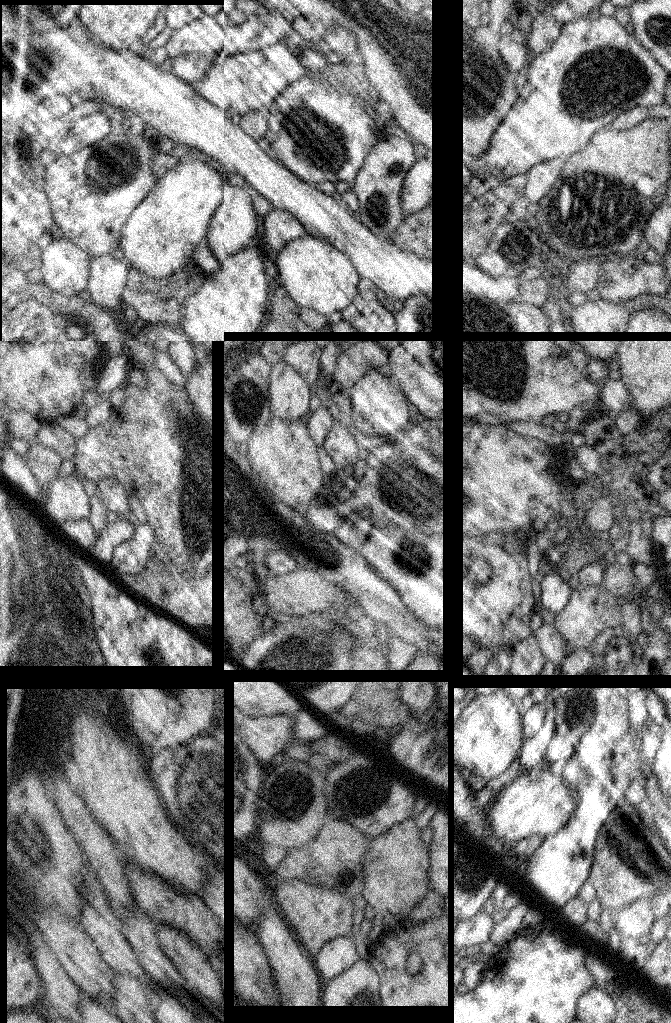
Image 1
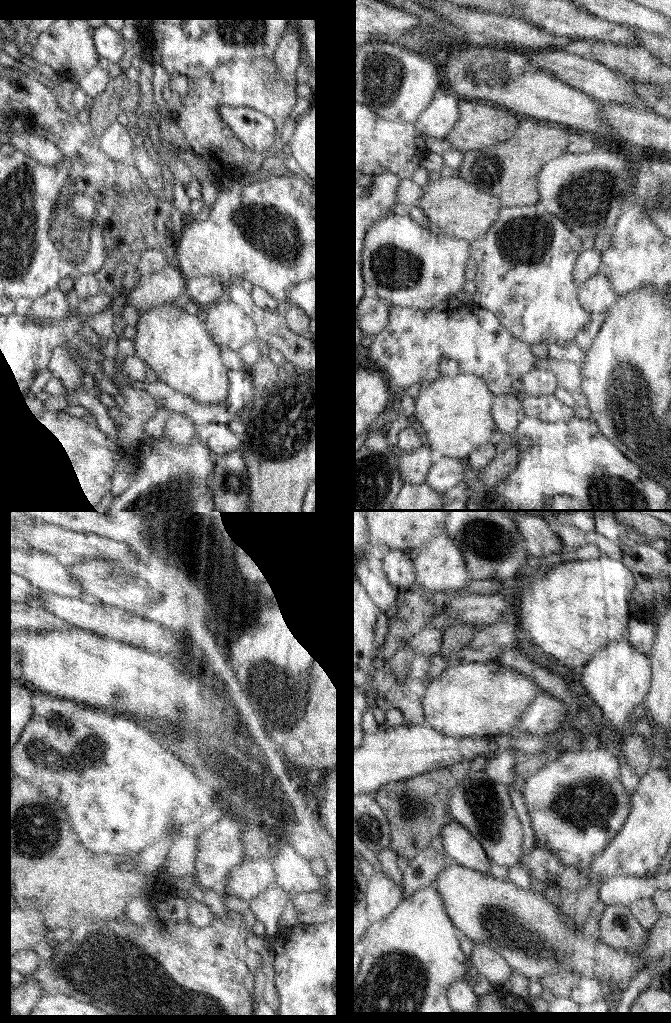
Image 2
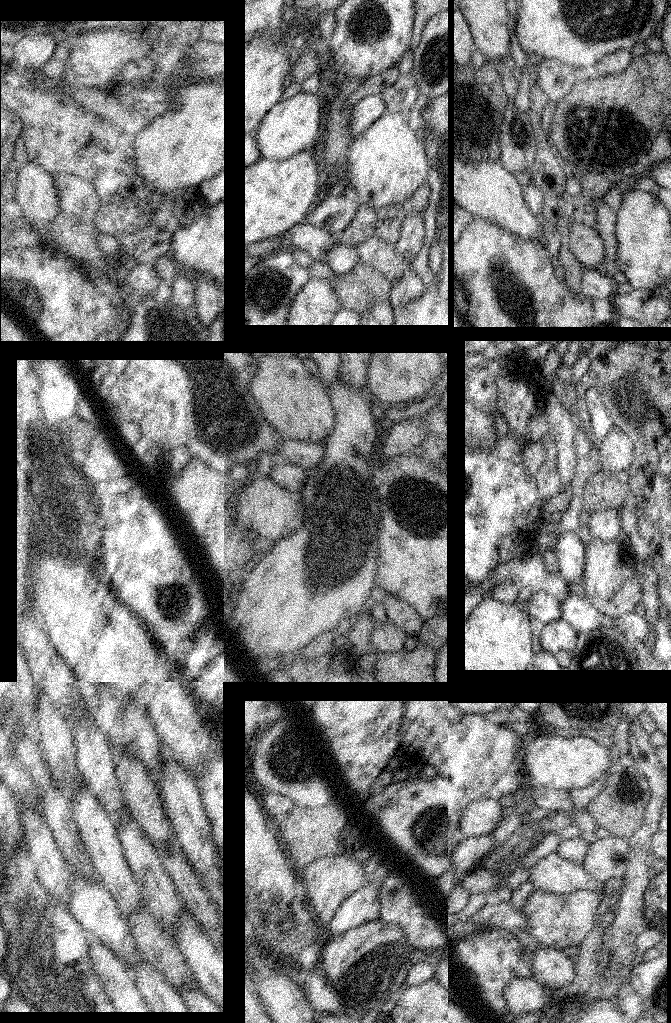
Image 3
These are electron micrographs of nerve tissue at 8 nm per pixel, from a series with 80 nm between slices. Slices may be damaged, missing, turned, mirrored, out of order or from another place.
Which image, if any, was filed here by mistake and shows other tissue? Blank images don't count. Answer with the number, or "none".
none

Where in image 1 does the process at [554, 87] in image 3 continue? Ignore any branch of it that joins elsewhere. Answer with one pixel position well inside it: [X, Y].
[544, 176]

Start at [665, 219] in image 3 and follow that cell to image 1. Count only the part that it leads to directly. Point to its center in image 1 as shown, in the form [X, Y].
[653, 366]

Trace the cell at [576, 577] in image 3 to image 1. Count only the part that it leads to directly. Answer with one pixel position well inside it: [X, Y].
[556, 595]

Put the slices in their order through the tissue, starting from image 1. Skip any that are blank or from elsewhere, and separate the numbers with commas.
1, 2, 3

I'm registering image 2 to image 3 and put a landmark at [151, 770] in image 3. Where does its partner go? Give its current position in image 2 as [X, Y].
[669, 100]

